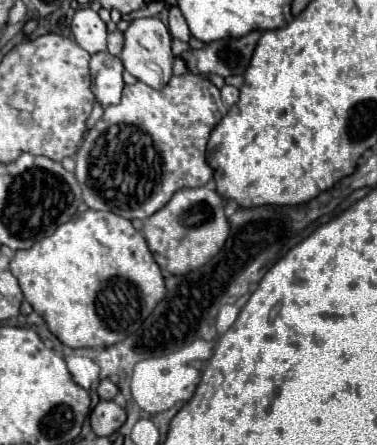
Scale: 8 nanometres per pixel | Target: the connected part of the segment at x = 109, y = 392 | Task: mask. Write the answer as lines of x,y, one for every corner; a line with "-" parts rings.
105,378
105,380
101,380
101,384
97,388
97,394
99,394
101,400
113,400
119,394
119,388
109,378

